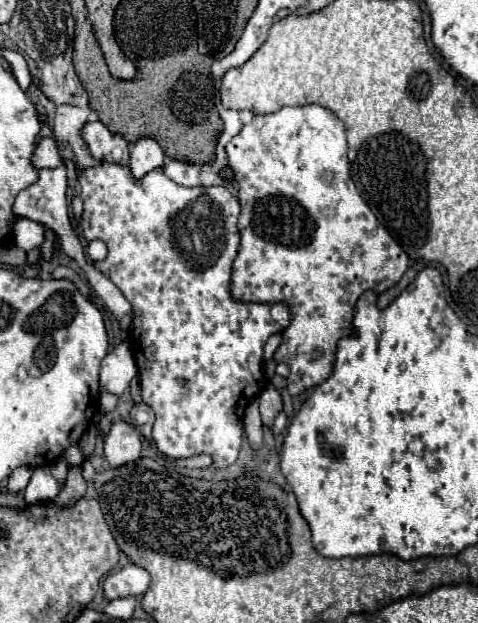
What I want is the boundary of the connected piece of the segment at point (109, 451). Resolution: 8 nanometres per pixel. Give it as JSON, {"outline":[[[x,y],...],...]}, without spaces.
{"outline":[[[114,421],[104,439],[104,457],[110,467],[120,467],[140,457],[142,435],[124,421]]]}

